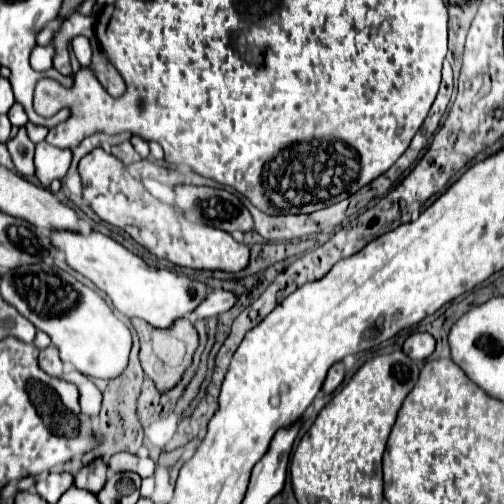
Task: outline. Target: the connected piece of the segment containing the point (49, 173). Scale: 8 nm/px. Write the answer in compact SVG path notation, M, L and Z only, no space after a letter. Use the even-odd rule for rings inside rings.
M47 142L35 146L35 178L41 186L49 188L53 180L63 180L71 164L71 150L55 148Z

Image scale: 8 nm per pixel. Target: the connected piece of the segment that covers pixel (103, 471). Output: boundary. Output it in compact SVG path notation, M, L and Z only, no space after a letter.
M93 460L89 466L83 466L77 474L75 474L75 486L89 490L93 494L97 494L107 478L107 464L105 460Z

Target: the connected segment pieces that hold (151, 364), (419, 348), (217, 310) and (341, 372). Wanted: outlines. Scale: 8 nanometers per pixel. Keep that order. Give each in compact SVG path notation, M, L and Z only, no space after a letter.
M131 318L139 340L141 340L141 352L139 352L139 360L143 366L143 372L155 382L159 392L167 392L171 388L177 386L177 382L181 380L181 376L185 374L185 370L191 366L193 362L193 354L199 346L199 334L195 330L195 326L187 320L187 334L183 330L183 326L175 326L171 330L161 330L161 328L153 328L151 324L147 324L141 318Z
M417 332L411 334L405 344L403 344L403 352L411 358L411 360L427 360L435 350L435 338L427 332Z
M215 290L203 300L203 304L195 310L195 314L201 318L219 316L219 314L231 310L235 306L235 302L237 302L237 294L227 292L227 290Z
M337 362L335 366L331 366L331 370L329 370L327 378L325 378L323 390L325 390L327 394L331 394L331 392L343 382L343 378L345 378L345 366L343 366L343 362Z

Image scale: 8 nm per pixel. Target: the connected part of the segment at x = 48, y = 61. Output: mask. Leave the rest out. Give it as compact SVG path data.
M37 46L37 48L33 48L31 64L37 70L49 70L53 66L53 46Z

